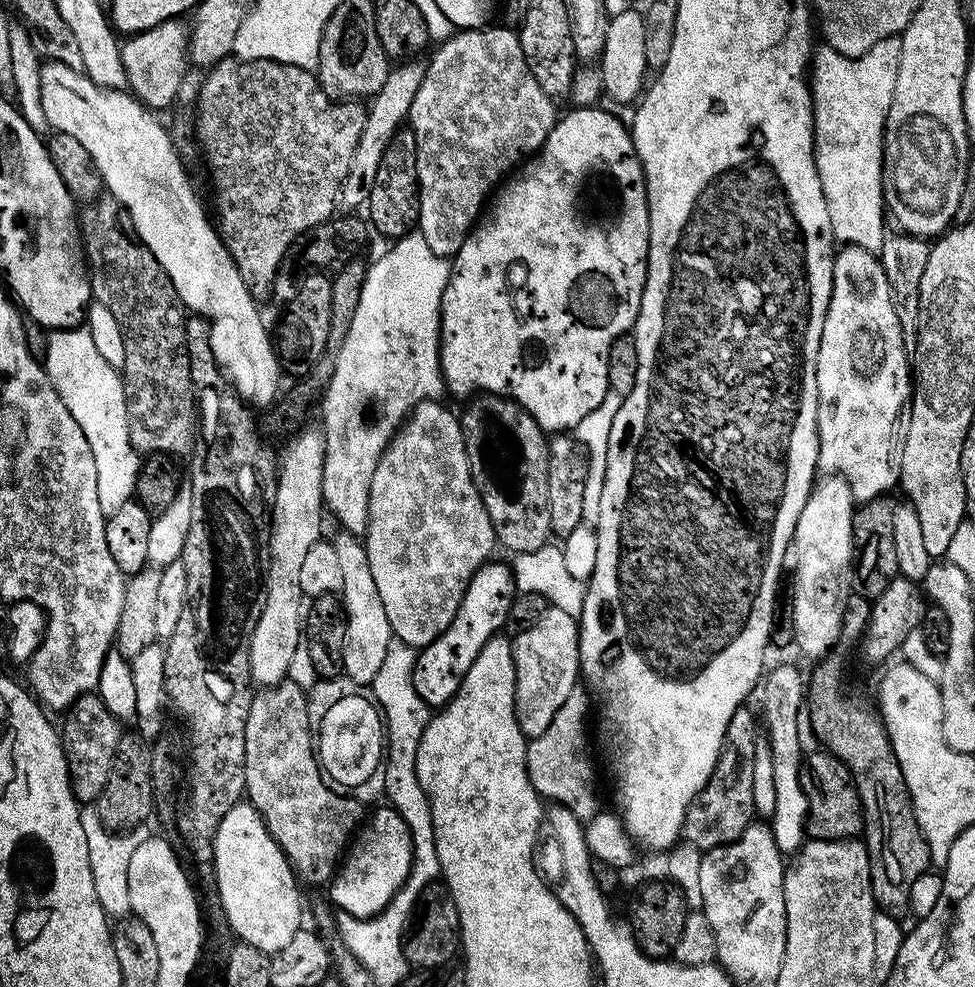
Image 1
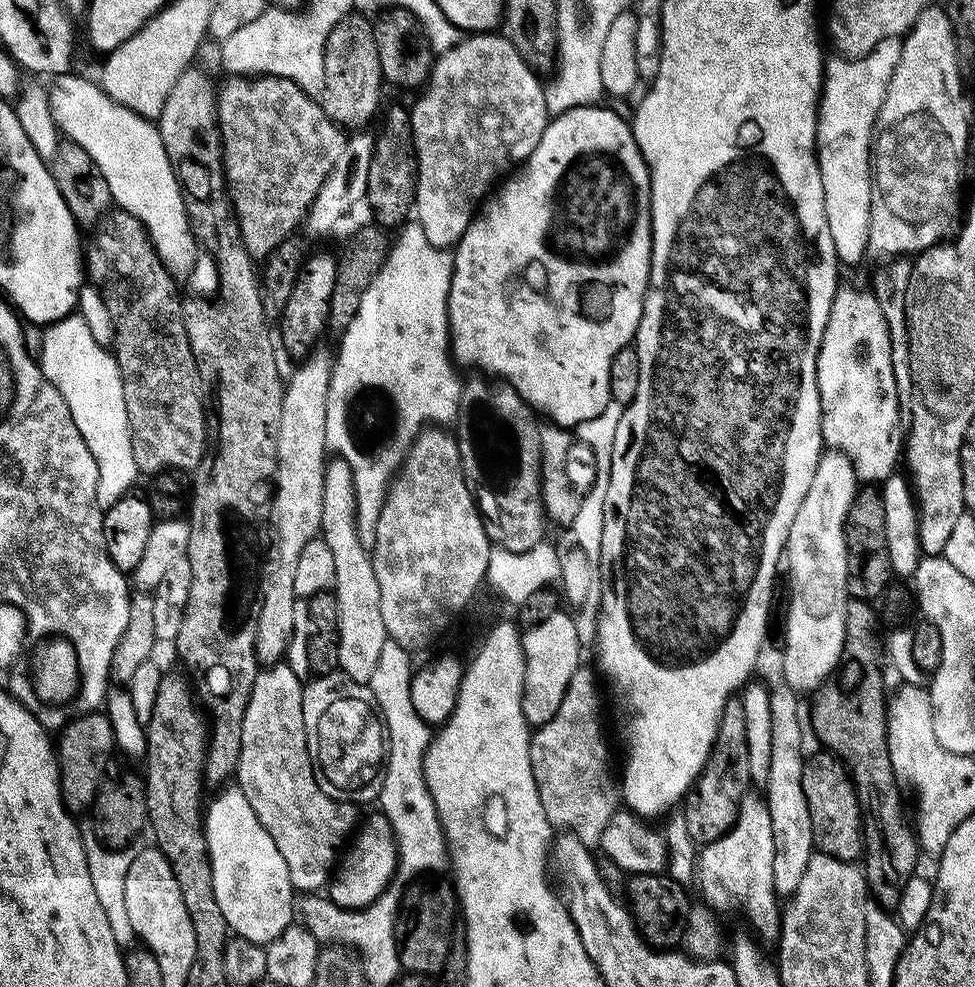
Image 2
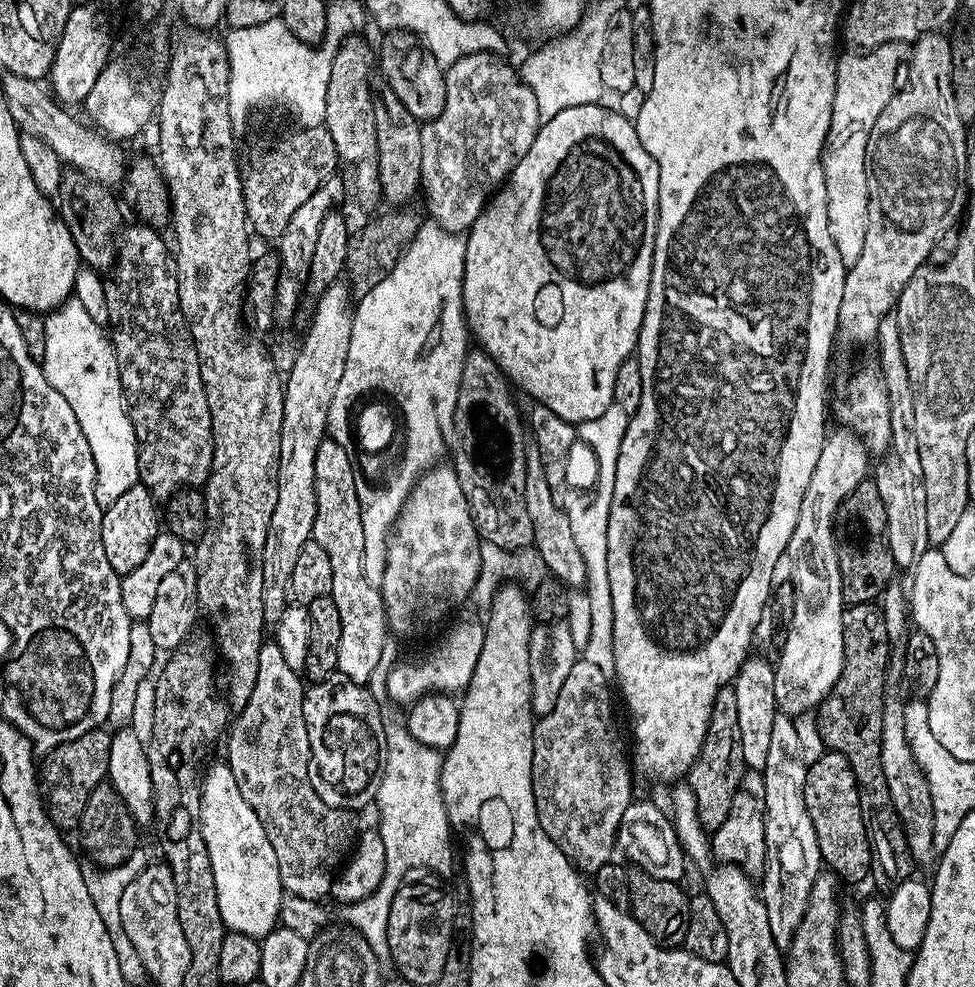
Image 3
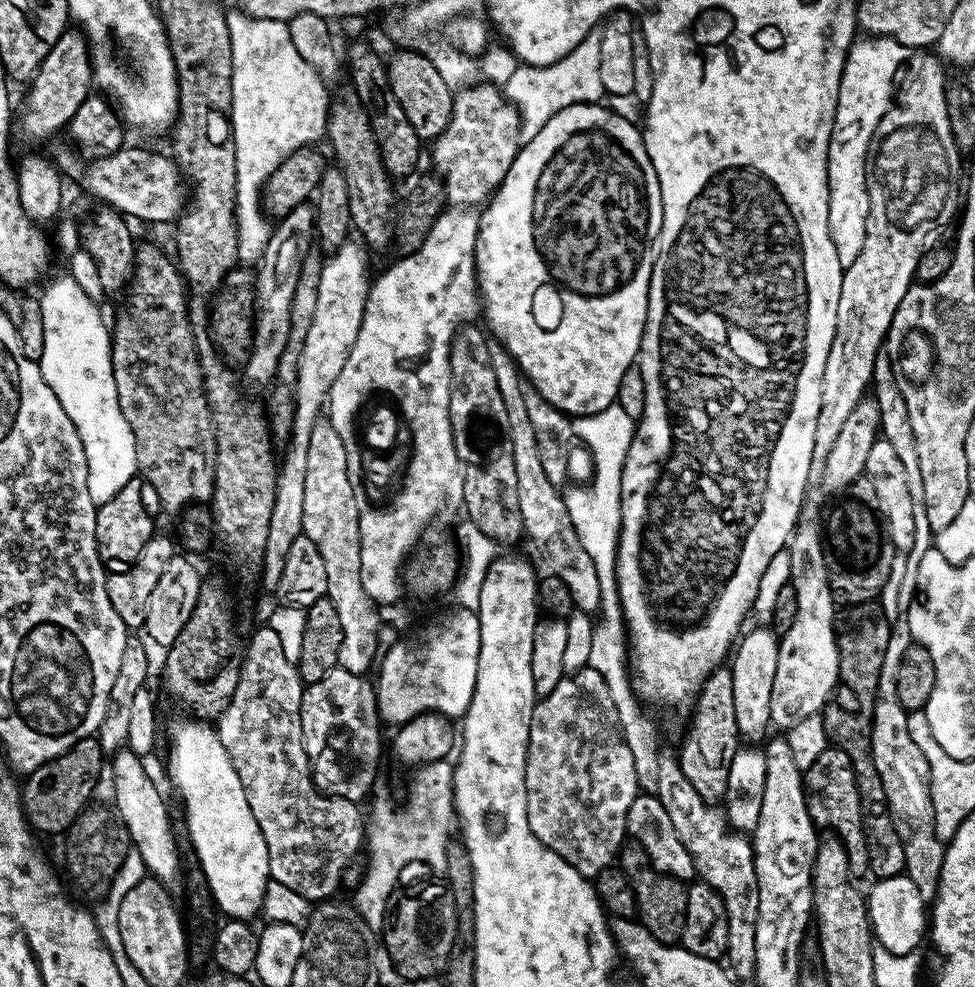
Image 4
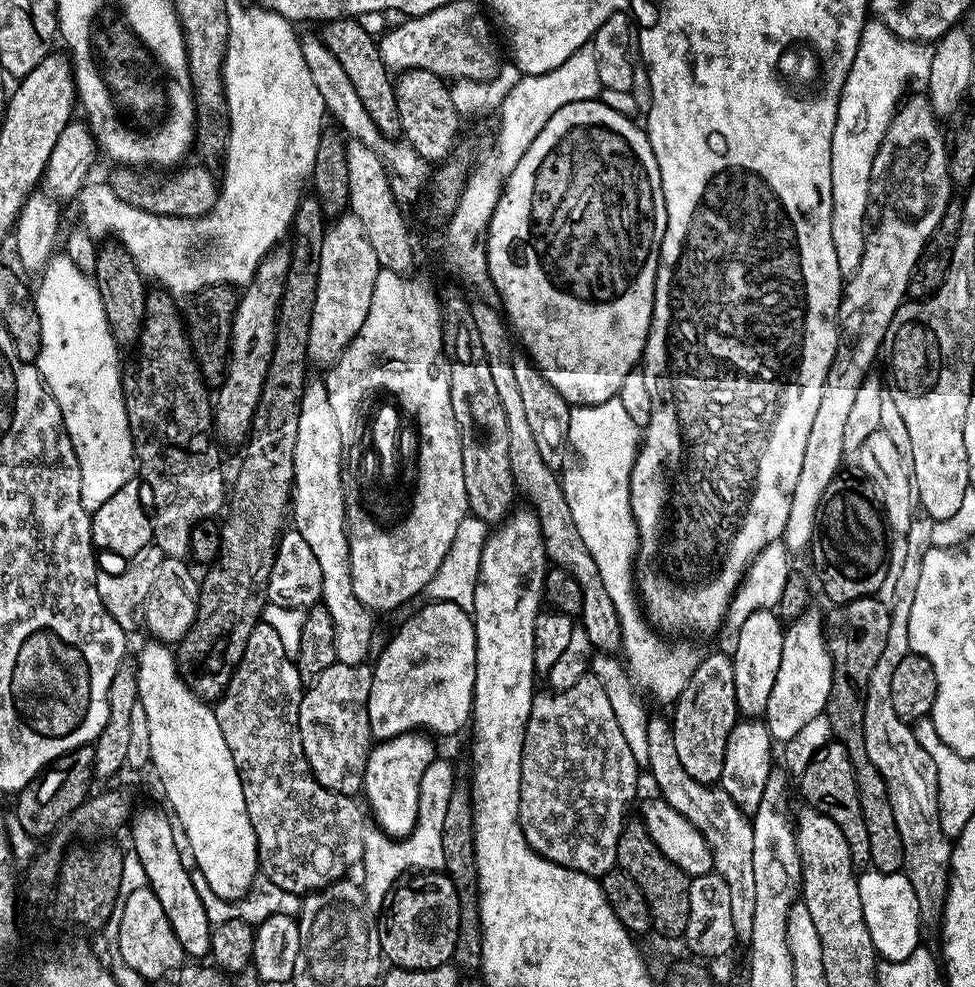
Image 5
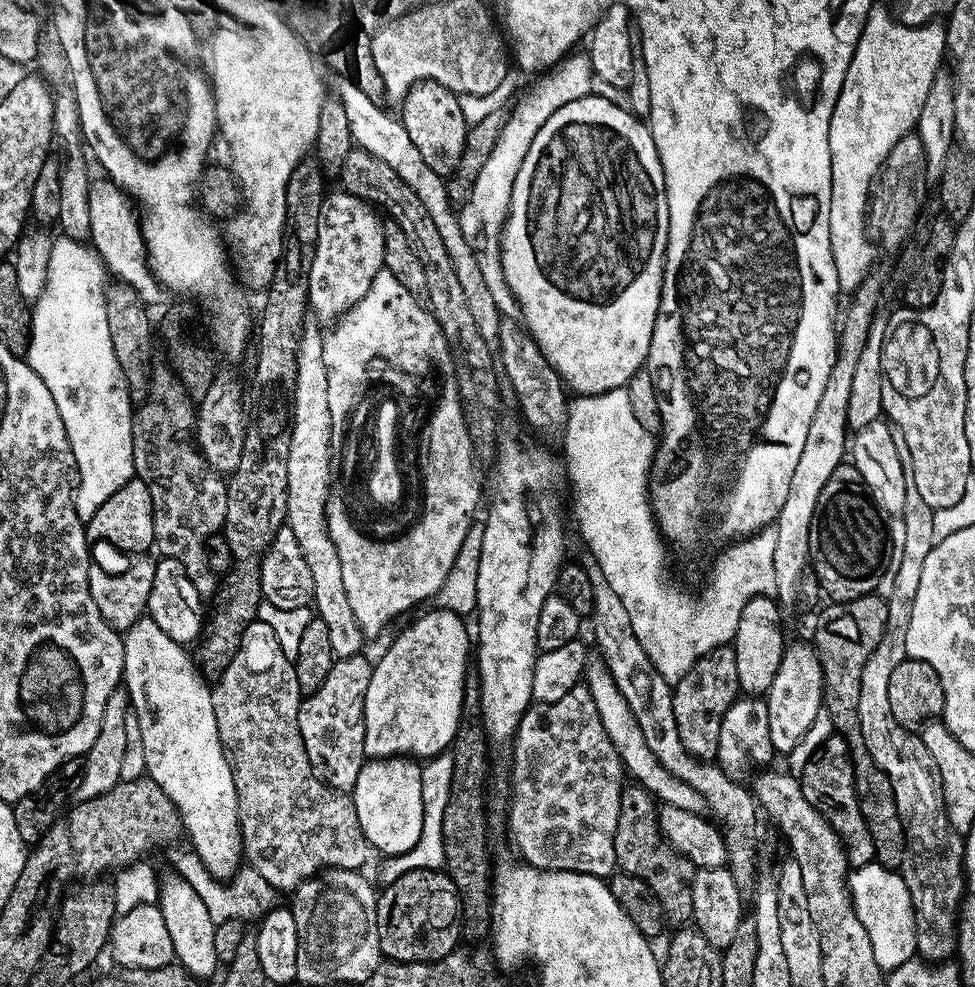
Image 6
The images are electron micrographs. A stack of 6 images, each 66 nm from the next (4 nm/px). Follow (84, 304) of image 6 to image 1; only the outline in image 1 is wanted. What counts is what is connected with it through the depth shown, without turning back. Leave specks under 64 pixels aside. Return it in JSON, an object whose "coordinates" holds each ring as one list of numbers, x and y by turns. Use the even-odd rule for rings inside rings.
{"coordinates":[[87,327,61,328,53,331,48,338,48,353,42,361,48,381,62,398,66,410,74,414,74,422,82,426,82,434,86,434,86,442,90,442,90,454,94,454,94,466,98,466,98,506,102,506,105,517,112,516,127,500,133,499,136,490,136,475,140,472,141,457,130,442,128,415,126,414,126,398,121,373,94,347,94,338,90,338]]}

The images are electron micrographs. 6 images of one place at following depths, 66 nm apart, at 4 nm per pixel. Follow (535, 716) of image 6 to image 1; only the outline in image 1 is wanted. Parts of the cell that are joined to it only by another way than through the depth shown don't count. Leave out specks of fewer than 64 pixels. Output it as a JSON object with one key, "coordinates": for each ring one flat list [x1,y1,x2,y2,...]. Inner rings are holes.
{"coordinates":[[583,687,570,690,566,702,554,716,554,722,542,734,531,737,527,741,526,770,536,795,548,802,555,802,559,807,570,810,581,822,587,822,601,811,600,796,596,793,596,772,592,769,592,756,588,753,588,708,590,712,590,696]]}

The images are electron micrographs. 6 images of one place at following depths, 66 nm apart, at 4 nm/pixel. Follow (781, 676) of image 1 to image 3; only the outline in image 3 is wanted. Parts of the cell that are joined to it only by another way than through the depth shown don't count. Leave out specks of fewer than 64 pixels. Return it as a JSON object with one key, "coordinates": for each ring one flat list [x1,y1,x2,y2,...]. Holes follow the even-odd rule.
{"coordinates":[[777,711,763,770,766,782,766,858,758,891,766,906,770,934,781,950,791,946,794,930,798,930,798,922,802,922,802,914,806,912,810,890,822,874,818,834,814,834,814,822,810,822,804,797,807,773,808,765,802,760,793,717]]}

